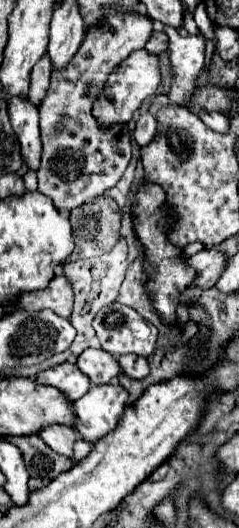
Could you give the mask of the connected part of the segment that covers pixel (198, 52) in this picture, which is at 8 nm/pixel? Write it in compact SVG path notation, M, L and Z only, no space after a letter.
M164 27L168 35L168 59L172 65L172 85L168 91L168 99L172 105L182 105L194 93L196 79L200 77L204 65L204 47L206 39L192 35L178 35L176 29Z

